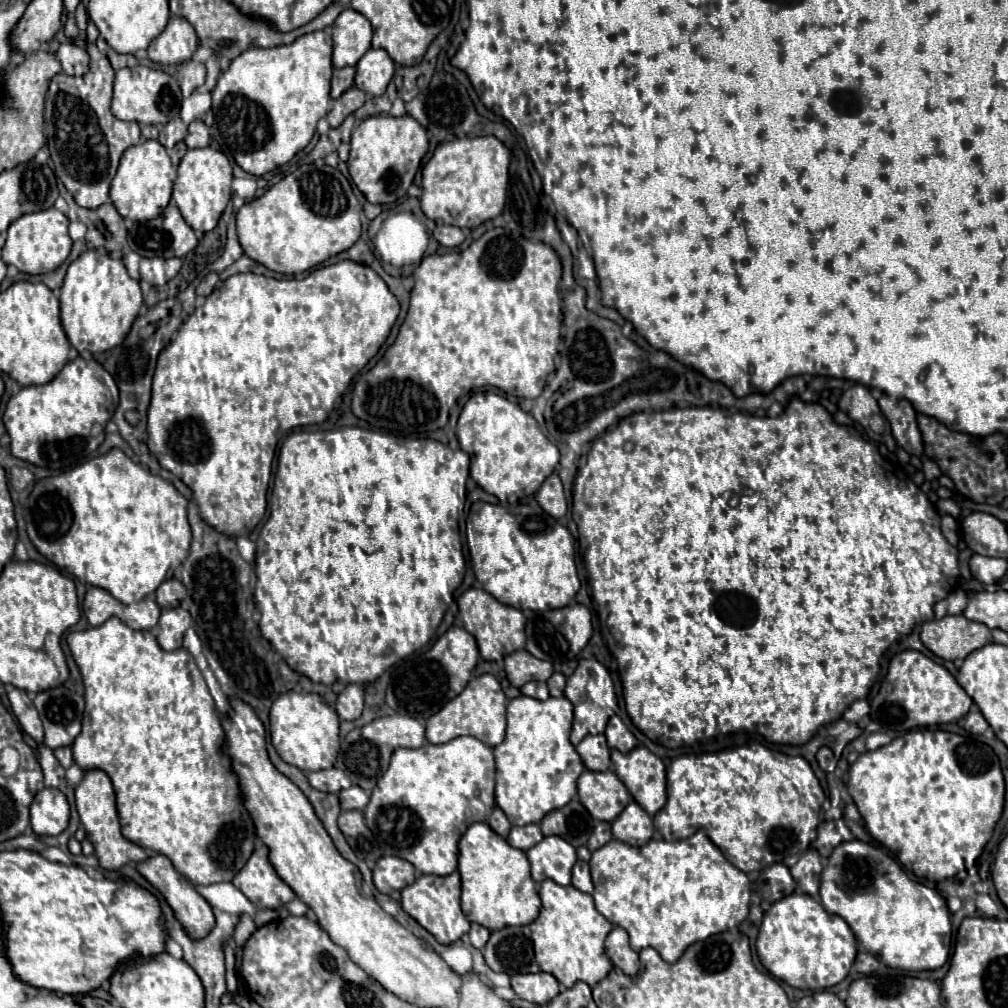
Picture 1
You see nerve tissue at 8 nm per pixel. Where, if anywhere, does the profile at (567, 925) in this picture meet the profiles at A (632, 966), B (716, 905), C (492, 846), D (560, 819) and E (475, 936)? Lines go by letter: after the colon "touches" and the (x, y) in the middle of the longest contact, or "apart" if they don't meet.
A: touches (605, 948)
B: touches (601, 913)
C: touches (528, 923)
D: apart
E: touches (487, 940)

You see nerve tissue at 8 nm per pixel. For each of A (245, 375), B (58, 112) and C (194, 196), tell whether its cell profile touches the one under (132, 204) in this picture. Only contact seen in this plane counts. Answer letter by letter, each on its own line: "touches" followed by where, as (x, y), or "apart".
A: apart
B: touches (118, 165)
C: touches (173, 183)

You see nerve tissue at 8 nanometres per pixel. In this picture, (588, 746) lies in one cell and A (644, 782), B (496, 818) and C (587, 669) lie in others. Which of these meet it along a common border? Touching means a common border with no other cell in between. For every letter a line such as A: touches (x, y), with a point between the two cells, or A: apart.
A: touches (611, 758)
B: apart
C: touches (588, 735)

